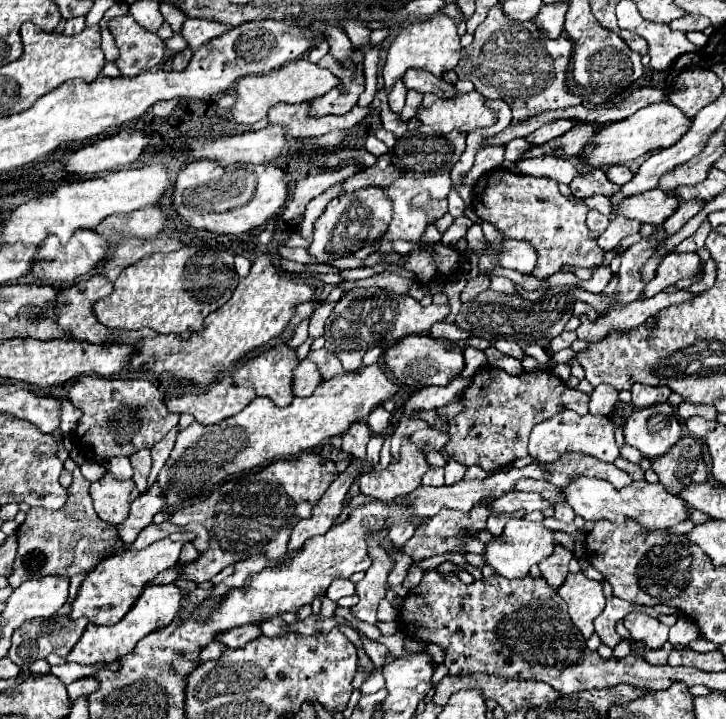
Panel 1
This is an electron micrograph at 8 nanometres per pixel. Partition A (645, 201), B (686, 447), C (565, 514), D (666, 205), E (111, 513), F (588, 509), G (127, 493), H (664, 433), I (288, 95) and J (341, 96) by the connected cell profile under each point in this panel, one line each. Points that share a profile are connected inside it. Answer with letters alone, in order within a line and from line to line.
A D
B
C
E G
F
H
I
J

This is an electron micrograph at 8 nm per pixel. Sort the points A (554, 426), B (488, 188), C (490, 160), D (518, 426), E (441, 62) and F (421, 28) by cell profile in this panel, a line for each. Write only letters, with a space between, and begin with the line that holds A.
A
B
C
D
E F

